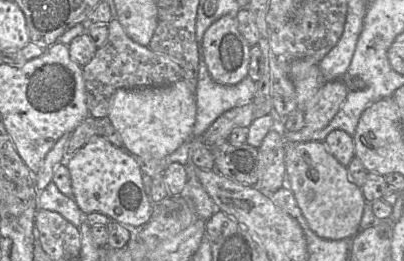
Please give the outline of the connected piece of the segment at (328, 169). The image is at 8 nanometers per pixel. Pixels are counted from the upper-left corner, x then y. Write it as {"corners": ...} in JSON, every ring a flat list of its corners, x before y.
{"corners":[[285,140,286,184,306,219,310,229,326,240,352,239,359,233,367,203,361,188,350,178,343,166,329,152,325,141,295,142]]}

